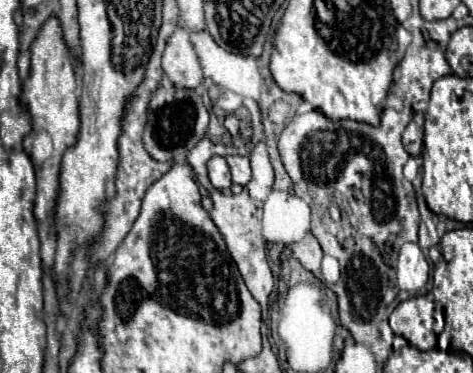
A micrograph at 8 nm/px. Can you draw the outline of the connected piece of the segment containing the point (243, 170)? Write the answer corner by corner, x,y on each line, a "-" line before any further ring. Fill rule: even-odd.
227,157
227,165
229,165
229,171
231,171
233,183
239,183
239,185
245,187
251,179
249,159
247,157

